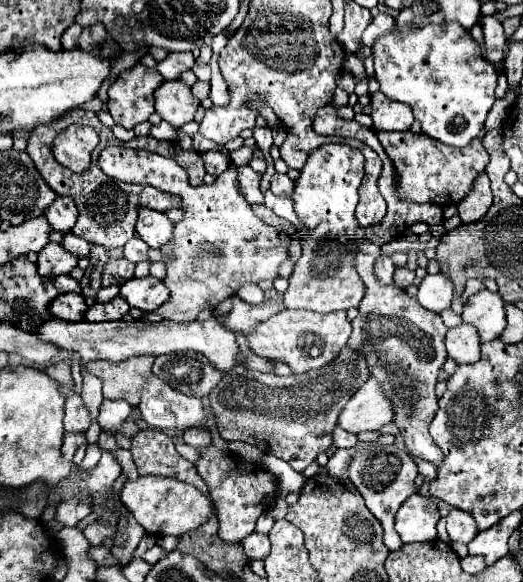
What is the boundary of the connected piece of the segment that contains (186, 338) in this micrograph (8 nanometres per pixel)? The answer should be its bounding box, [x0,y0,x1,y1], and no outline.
[39,316,245,372]

